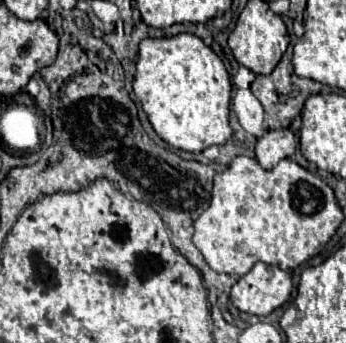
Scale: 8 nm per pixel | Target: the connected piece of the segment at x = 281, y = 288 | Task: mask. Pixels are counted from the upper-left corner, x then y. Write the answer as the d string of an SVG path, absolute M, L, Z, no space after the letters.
M257 262L233 284L231 302L245 314L267 316L291 298L291 290L293 282L289 272Z

